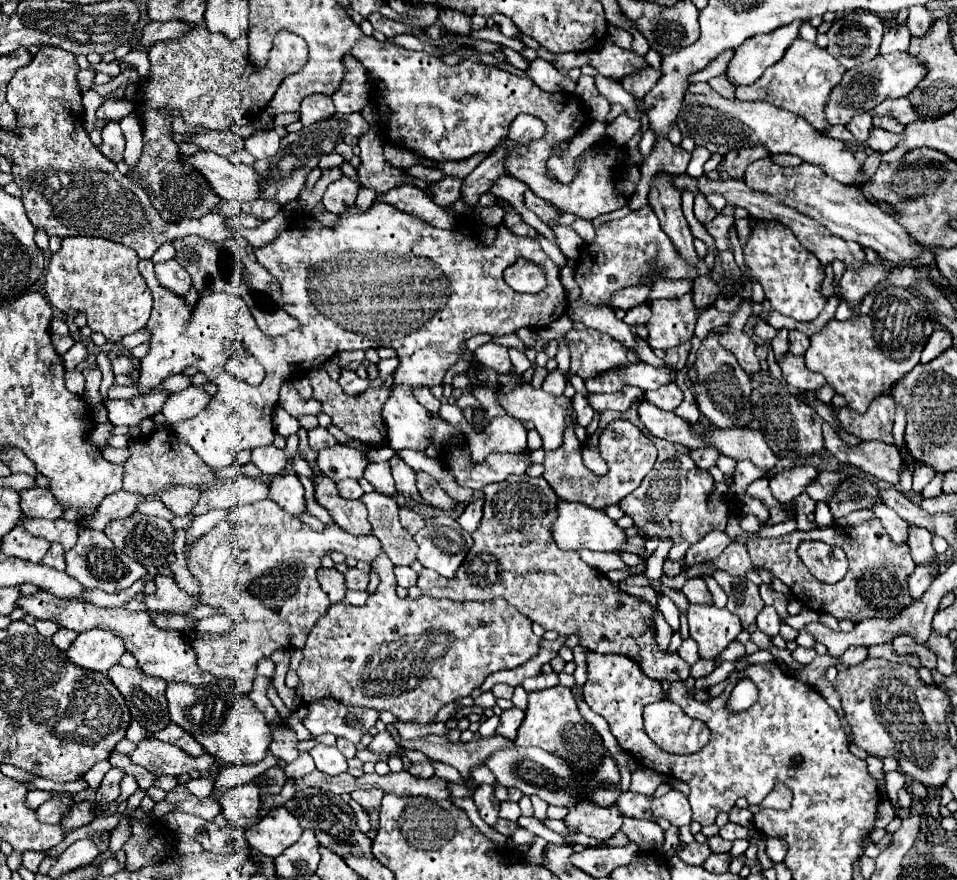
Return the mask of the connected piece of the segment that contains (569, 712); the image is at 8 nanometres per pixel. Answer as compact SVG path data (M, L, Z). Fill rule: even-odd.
M555 686L543 692L529 694L529 706L525 710L525 720L519 726L515 744L517 746L539 746L547 752L567 756L567 760L583 774L587 774L589 768L597 764L607 752L601 736L589 722L583 720L583 716L577 710L571 690L565 686Z

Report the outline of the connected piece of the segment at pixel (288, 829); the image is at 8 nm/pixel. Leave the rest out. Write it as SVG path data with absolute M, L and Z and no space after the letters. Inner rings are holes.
M279 806L273 808L265 818L261 818L261 822L255 828L251 828L251 832L245 834L245 838L255 850L275 858L285 848L295 844L301 832L303 828L299 820L285 806Z

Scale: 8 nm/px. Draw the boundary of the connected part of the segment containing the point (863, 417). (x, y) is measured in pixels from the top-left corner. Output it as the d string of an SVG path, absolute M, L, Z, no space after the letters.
M889 394L877 396L865 414L857 414L851 408L835 408L835 416L841 422L845 432L853 432L861 440L883 440L893 444L893 418L895 418L895 402Z

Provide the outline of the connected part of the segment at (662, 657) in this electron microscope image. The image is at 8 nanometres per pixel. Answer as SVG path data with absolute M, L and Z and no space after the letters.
M535 478L523 482L503 480L487 484L483 492L483 518L473 532L473 548L455 578L443 580L437 572L423 568L417 580L421 594L459 602L485 602L501 596L545 630L557 630L563 636L579 632L581 646L589 650L633 656L649 678L685 680L691 674L691 664L679 652L657 646L655 606L651 602L617 590L603 572L585 564L577 552L557 548L551 526L557 518L559 498L543 478L537 478L537 482Z

